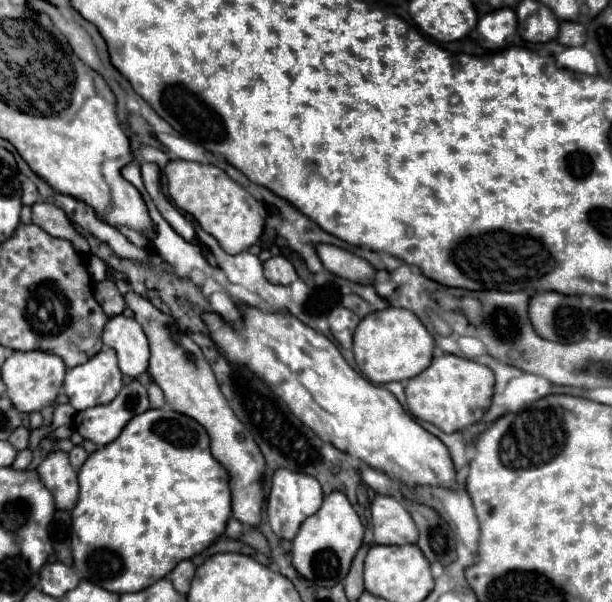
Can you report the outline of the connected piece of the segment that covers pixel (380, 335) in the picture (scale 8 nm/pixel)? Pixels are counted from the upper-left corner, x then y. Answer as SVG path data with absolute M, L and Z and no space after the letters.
M386 308L368 314L354 332L354 358L364 376L376 384L402 382L424 372L432 362L434 338L420 318L406 308Z

